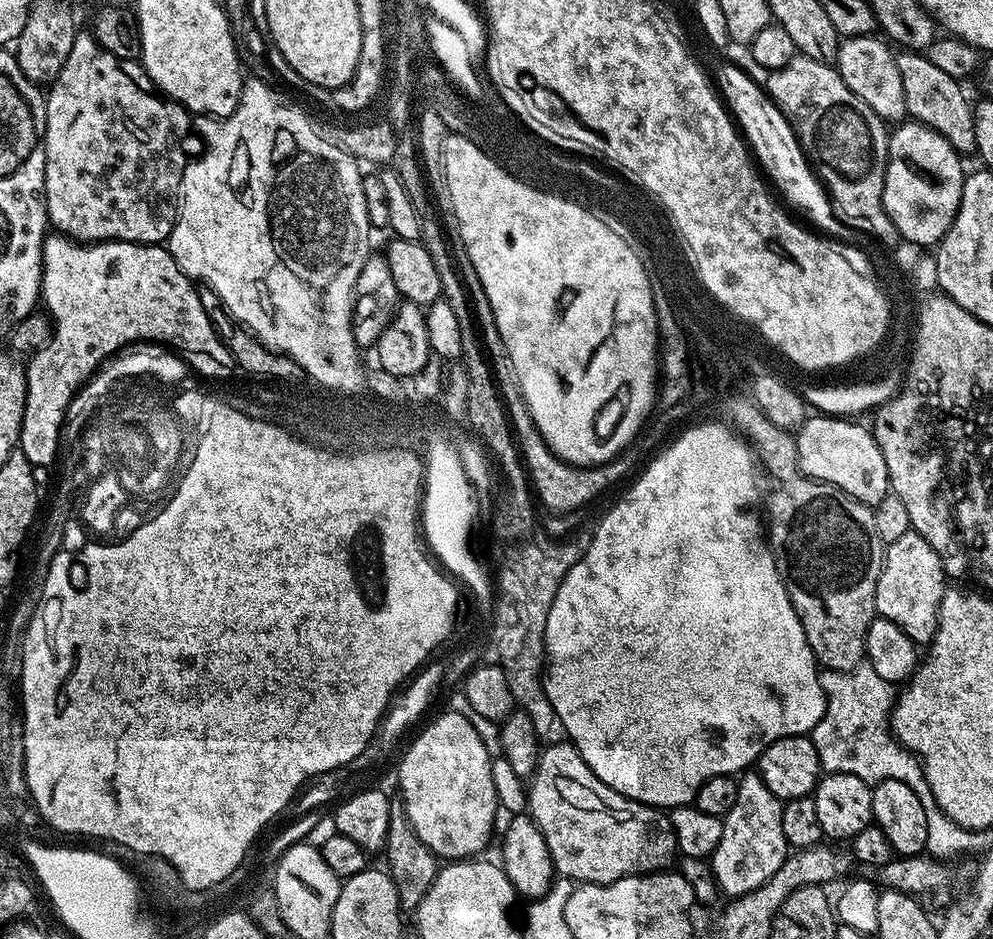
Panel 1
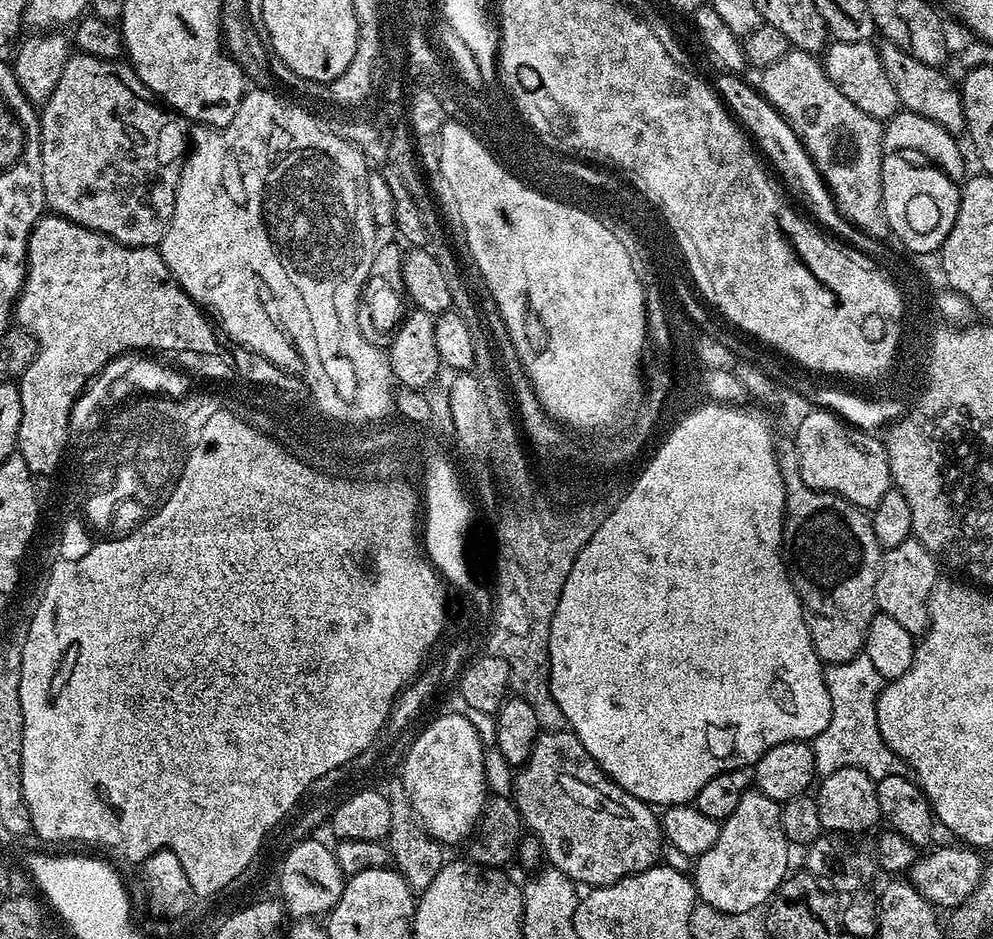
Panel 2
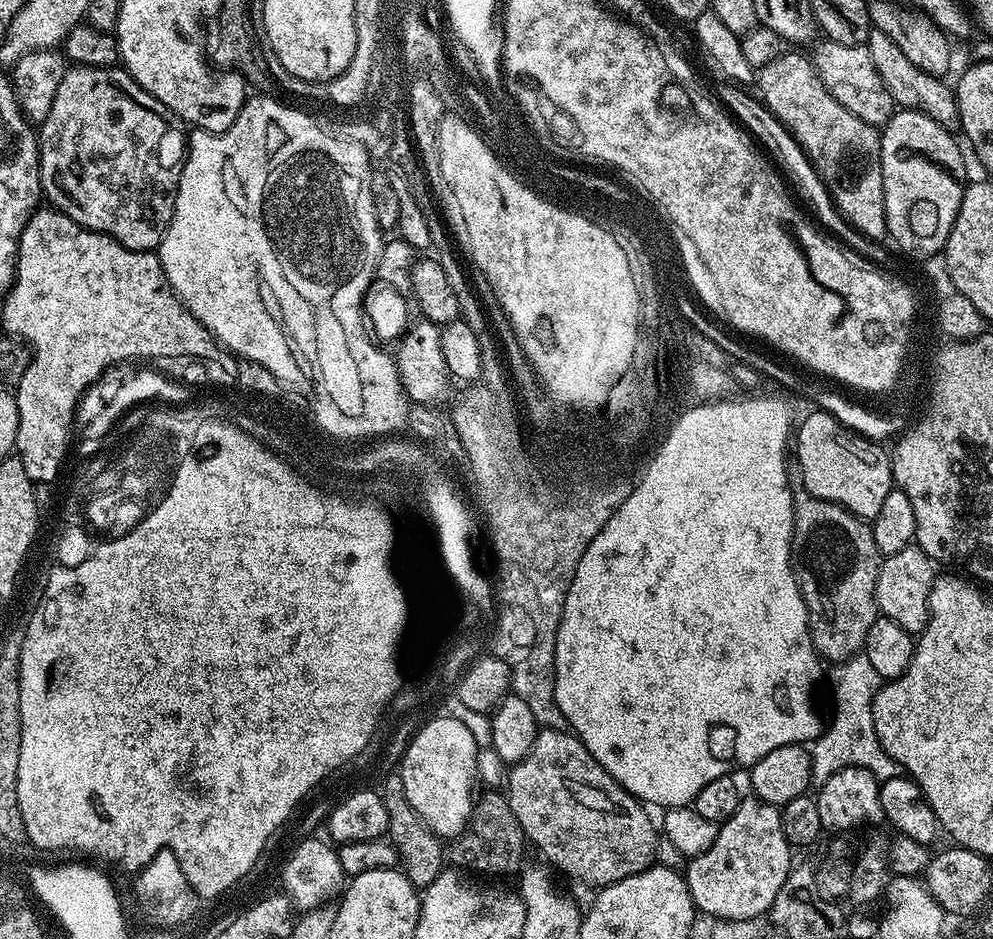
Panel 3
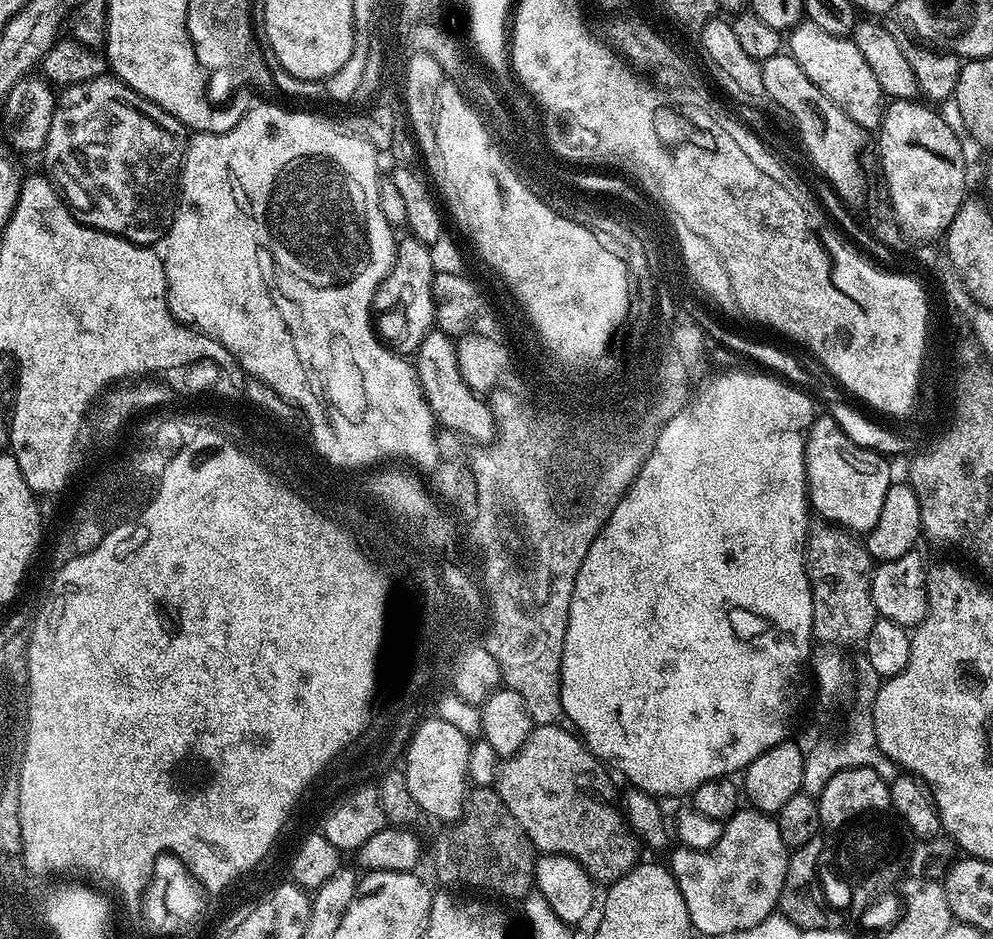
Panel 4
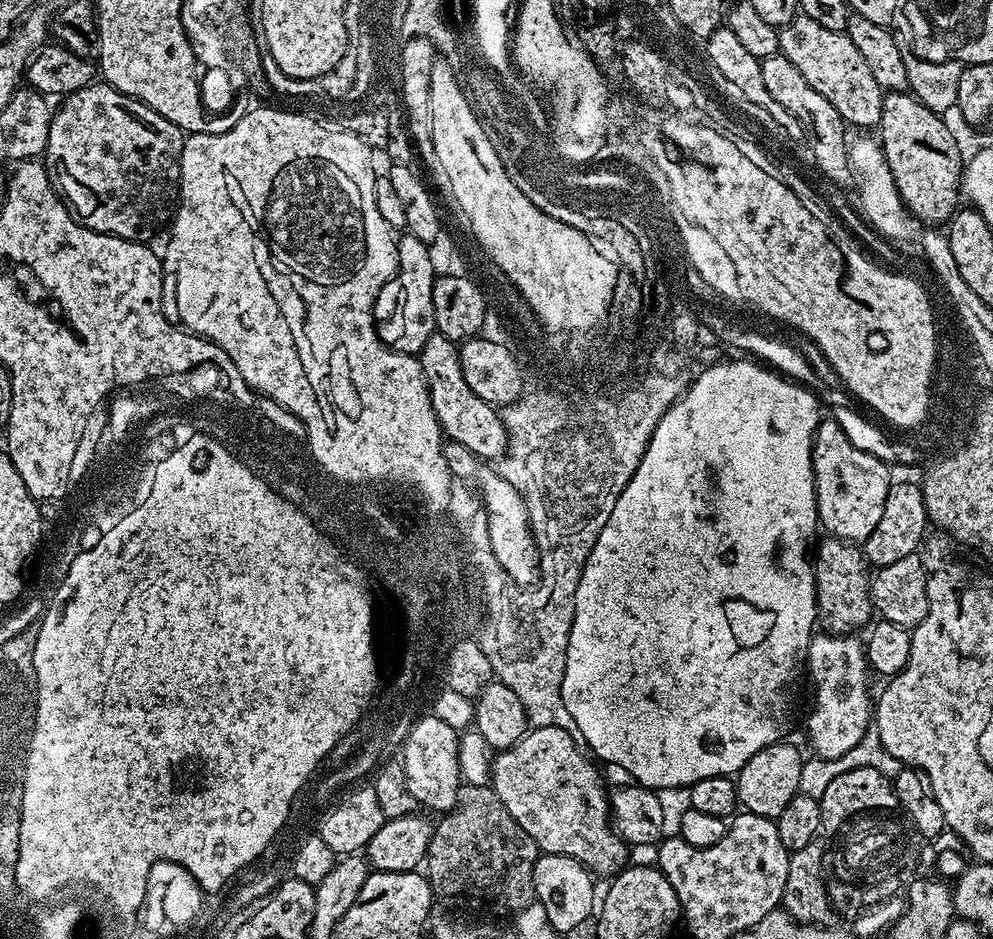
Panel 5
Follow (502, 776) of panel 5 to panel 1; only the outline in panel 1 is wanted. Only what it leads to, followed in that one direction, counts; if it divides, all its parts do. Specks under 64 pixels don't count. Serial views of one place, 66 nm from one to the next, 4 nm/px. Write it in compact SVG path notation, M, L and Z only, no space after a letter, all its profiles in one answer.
M568 740L549 744L541 751L539 764L528 782L527 811L542 830L553 869L564 875L561 877L580 884L612 884L624 876L658 872L667 869L671 865L668 863L678 856L671 819L661 809L626 798L606 786L587 766L575 744Z

